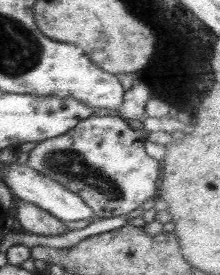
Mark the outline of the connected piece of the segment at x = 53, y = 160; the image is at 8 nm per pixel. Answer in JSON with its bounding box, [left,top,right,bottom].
[28,116,160,219]

